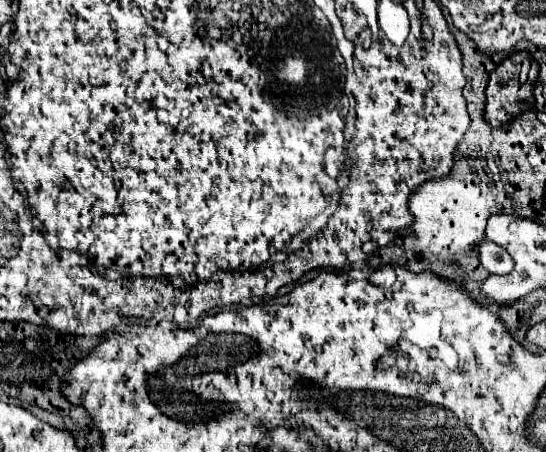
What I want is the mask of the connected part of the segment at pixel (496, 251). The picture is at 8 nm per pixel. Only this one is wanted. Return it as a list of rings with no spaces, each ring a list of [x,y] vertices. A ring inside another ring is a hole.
[[[483,240],[479,246],[479,260],[491,274],[509,274],[515,266],[513,258],[505,254],[501,246],[495,246],[489,240]]]

